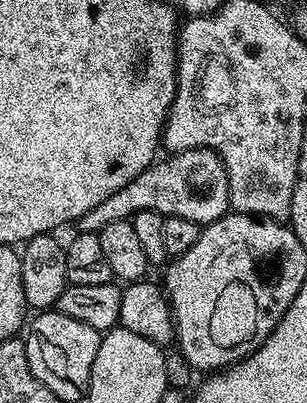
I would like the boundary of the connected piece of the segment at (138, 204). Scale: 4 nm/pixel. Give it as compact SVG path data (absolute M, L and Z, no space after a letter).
M189 147L173 152L165 161L157 160L126 187L102 199L98 207L80 217L78 229L82 233L100 233L106 223L122 221L142 211L156 212L163 218L190 219L197 227L203 227L223 217L229 209L228 172L224 160L210 148Z

